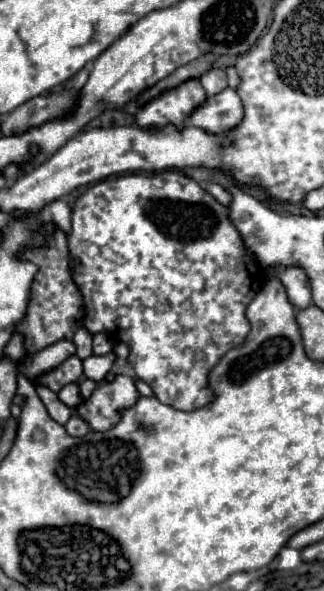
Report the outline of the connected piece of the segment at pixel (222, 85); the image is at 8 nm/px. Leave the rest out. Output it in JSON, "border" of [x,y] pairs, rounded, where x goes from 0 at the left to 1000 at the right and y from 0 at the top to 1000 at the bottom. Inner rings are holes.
{"border":[[[648,117],[648,120],[636,120],[636,124],[617,130],[617,140],[623,140],[623,147],[636,151],[642,164],[673,161],[679,154],[691,154],[691,151],[704,147],[698,120],[691,120],[691,117]]]}

